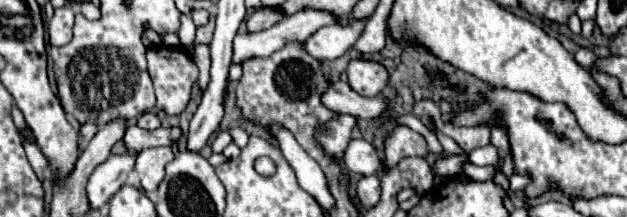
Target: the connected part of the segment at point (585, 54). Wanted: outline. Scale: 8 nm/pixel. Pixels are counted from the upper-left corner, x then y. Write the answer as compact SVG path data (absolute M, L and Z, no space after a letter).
M581 47L575 54L575 60L584 68L590 68L597 56L587 48Z

